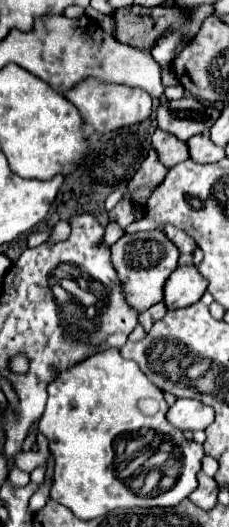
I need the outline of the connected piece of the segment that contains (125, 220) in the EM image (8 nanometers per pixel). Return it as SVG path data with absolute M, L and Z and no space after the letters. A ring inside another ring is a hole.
M122 200L114 210L108 212L108 216L110 216L110 222L116 222L120 228L126 228L128 224L132 224L134 214L130 208L130 200Z

